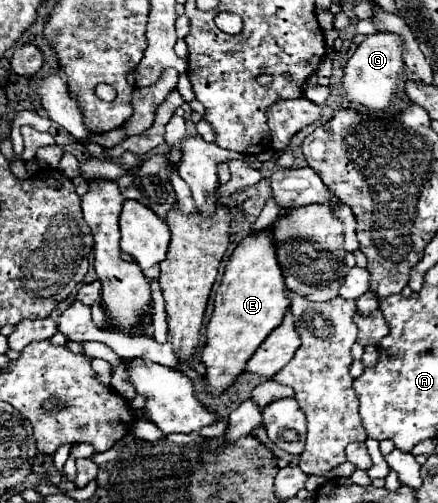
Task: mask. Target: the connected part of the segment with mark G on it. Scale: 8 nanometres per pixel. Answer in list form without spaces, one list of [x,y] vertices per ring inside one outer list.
[[[369,34],[359,44],[355,54],[349,58],[345,76],[343,76],[343,94],[345,98],[357,106],[361,112],[377,112],[387,114],[391,98],[395,96],[399,74],[403,72],[401,58],[401,38],[395,34]]]

